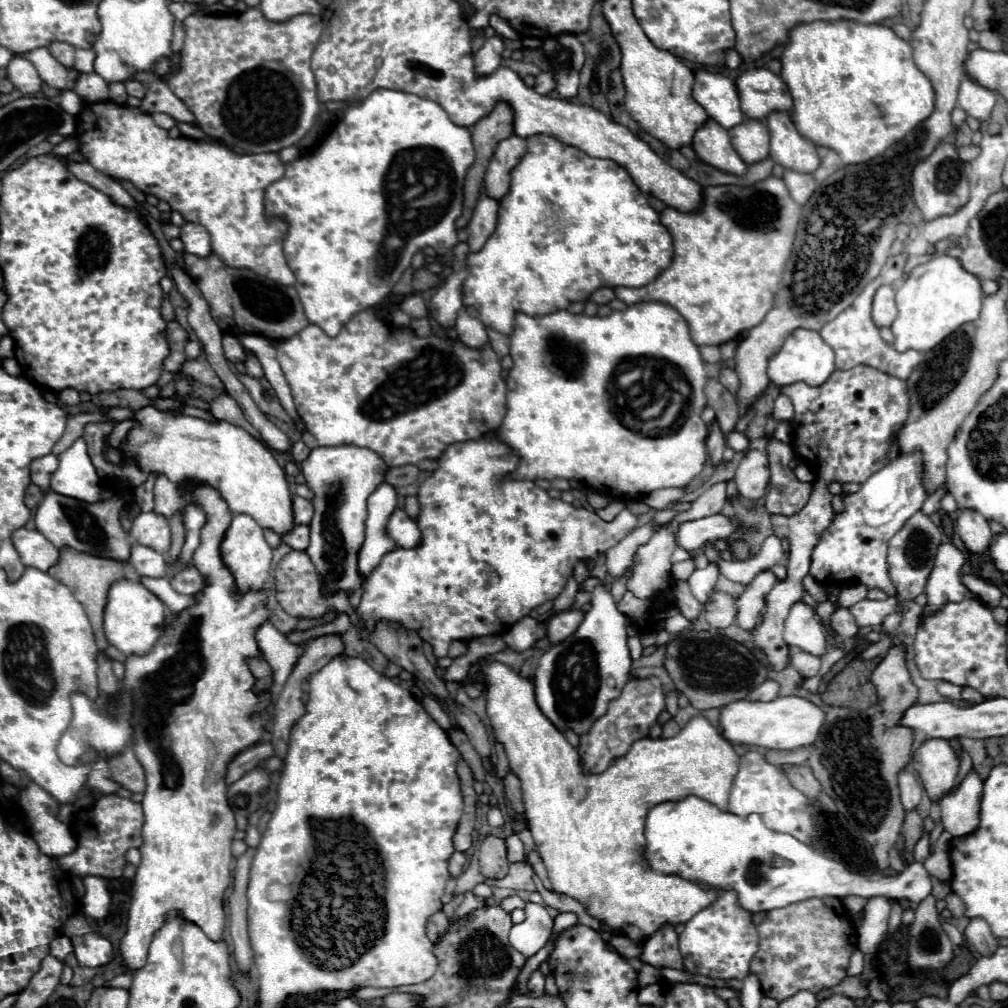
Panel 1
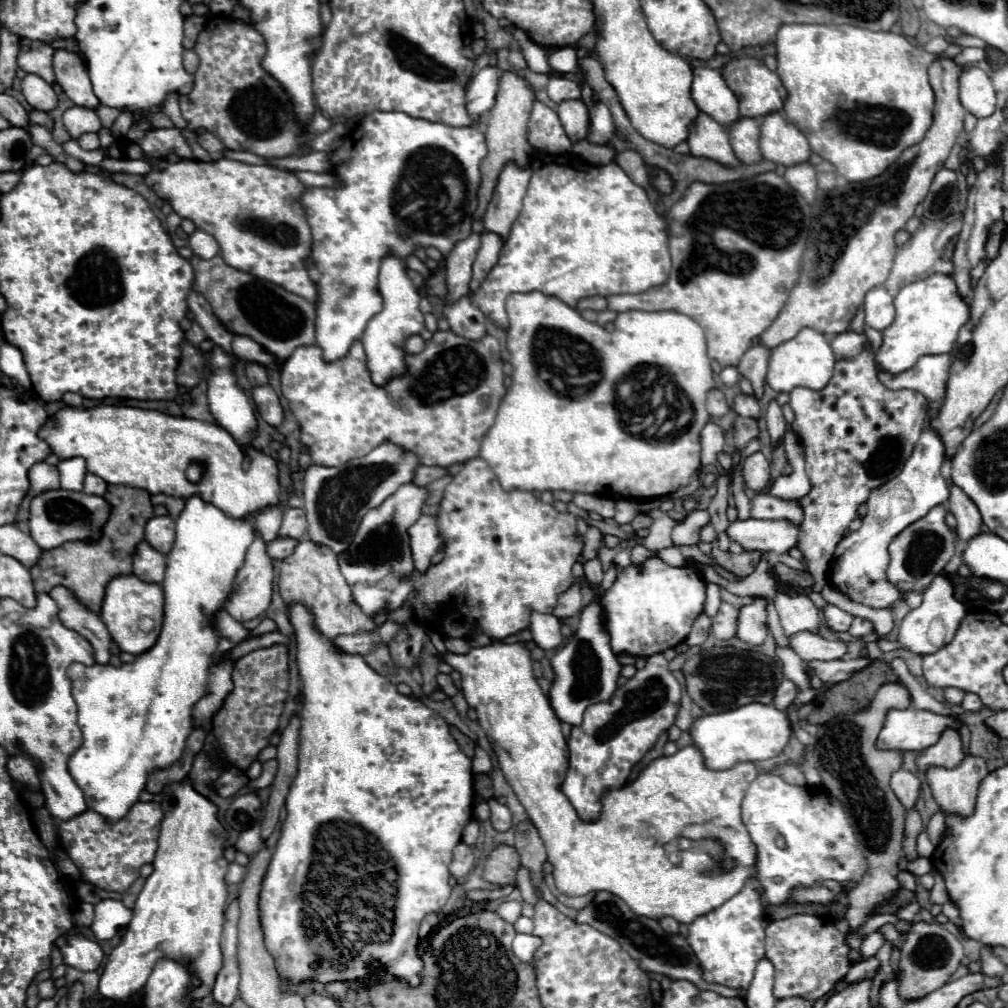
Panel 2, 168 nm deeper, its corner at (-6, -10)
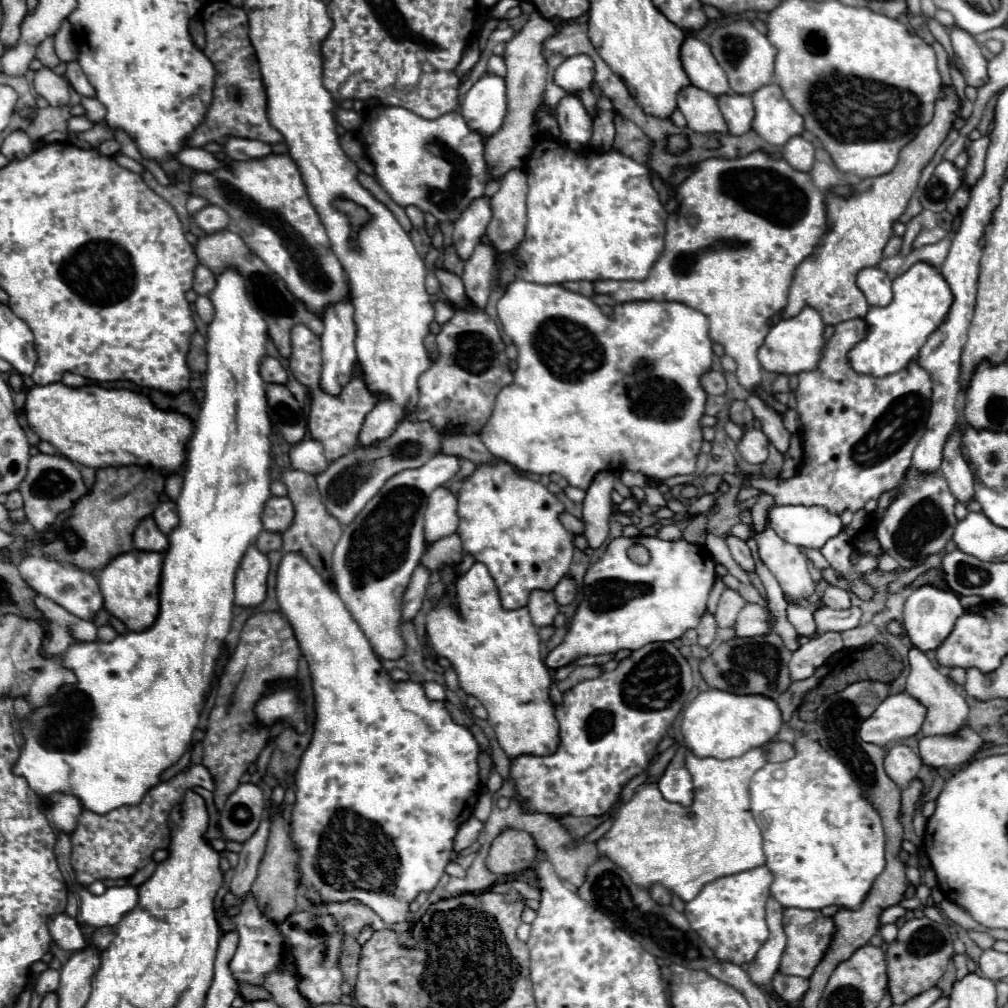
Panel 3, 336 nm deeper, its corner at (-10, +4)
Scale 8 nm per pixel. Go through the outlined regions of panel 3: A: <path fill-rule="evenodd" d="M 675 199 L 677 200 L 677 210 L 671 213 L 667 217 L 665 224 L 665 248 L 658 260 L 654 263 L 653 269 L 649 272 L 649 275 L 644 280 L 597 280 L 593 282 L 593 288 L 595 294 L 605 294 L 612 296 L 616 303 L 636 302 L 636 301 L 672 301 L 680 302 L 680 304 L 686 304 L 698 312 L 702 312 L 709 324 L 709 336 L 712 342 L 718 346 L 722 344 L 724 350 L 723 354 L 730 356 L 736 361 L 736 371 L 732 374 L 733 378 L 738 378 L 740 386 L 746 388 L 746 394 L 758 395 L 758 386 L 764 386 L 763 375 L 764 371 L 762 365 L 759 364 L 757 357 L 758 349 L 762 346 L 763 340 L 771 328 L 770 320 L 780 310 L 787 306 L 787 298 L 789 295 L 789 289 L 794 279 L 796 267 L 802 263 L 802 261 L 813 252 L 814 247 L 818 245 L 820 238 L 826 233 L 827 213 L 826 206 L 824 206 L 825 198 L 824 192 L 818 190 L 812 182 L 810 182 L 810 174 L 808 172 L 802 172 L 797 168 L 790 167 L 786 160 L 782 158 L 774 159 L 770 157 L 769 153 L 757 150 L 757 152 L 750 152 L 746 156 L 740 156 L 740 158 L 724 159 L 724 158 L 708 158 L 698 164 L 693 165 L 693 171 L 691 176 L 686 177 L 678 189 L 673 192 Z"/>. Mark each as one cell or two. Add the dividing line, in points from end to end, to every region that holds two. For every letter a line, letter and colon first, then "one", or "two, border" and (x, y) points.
A: one

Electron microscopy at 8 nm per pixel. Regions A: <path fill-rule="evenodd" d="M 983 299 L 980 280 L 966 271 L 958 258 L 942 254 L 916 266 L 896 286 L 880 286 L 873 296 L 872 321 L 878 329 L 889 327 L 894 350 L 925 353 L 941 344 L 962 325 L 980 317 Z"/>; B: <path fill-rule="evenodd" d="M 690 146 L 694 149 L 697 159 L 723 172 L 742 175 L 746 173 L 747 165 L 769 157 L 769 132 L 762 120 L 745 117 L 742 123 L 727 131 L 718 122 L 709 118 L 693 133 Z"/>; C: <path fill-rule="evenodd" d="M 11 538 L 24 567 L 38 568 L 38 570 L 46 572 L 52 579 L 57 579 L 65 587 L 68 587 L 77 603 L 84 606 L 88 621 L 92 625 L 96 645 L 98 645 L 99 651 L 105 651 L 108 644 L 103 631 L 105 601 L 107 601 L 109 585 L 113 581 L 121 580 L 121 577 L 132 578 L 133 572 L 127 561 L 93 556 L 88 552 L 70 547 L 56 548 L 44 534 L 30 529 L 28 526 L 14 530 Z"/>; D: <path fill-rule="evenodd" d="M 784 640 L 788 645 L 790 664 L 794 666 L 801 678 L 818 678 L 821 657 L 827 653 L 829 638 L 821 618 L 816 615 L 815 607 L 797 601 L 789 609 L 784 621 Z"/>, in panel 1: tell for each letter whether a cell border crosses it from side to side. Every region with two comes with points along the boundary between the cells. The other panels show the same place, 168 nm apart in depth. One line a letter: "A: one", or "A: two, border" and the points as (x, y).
A: two, border (896, 286), (894, 289), (896, 315), (889, 327)
B: two, border (727, 131), (731, 145), (746, 165)
C: two, border (59, 548), (56, 561), (45, 571)
D: two, border (788, 645), (794, 644), (820, 657)

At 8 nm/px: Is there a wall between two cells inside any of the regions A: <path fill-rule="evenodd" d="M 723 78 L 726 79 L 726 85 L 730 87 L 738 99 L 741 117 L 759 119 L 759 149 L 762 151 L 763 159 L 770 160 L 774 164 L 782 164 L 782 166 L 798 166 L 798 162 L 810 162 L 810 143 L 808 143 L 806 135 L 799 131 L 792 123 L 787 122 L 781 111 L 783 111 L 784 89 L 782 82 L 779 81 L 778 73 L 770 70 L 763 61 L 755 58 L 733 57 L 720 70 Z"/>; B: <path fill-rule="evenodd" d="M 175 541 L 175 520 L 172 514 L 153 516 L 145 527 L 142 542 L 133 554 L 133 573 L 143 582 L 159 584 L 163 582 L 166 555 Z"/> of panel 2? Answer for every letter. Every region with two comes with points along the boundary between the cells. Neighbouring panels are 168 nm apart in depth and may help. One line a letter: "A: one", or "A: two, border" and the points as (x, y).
A: two, border (780, 112), (772, 110), (759, 119)
B: two, border (143, 539), (154, 547), (165, 555)

